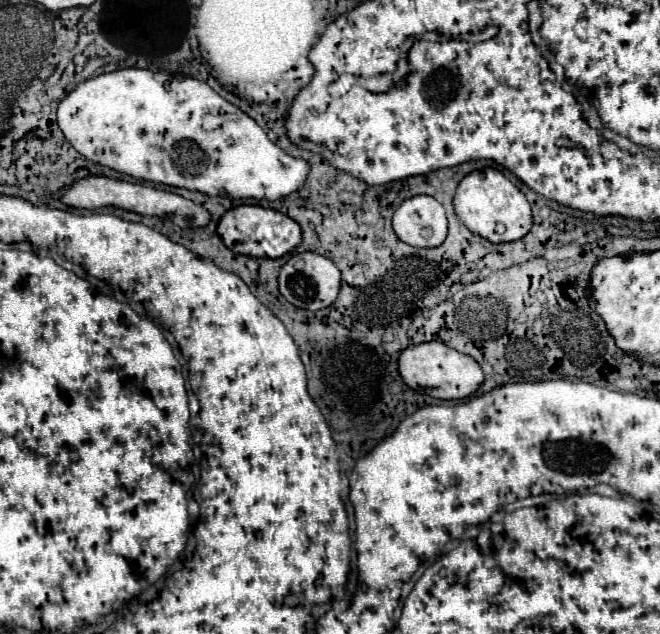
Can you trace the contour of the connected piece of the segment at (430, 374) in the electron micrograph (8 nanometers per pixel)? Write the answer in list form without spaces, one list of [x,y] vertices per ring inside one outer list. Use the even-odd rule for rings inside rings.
[[[425,342],[425,344],[415,344],[405,348],[399,354],[399,374],[403,378],[403,382],[417,390],[419,394],[429,394],[433,398],[439,400],[459,400],[459,398],[467,398],[469,394],[473,394],[479,384],[483,382],[483,370],[479,368],[479,364],[465,354],[459,354],[457,350],[445,346],[443,342]]]

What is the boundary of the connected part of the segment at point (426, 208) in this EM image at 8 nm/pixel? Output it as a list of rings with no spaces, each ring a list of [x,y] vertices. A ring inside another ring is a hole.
[[[413,196],[395,210],[393,230],[405,244],[421,248],[439,246],[447,236],[445,210],[433,196]]]

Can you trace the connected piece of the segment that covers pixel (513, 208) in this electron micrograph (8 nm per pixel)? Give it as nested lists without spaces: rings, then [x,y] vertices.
[[[483,168],[467,174],[455,192],[453,198],[455,214],[459,220],[473,232],[489,242],[511,242],[523,238],[531,228],[531,206],[525,194],[499,170]]]

